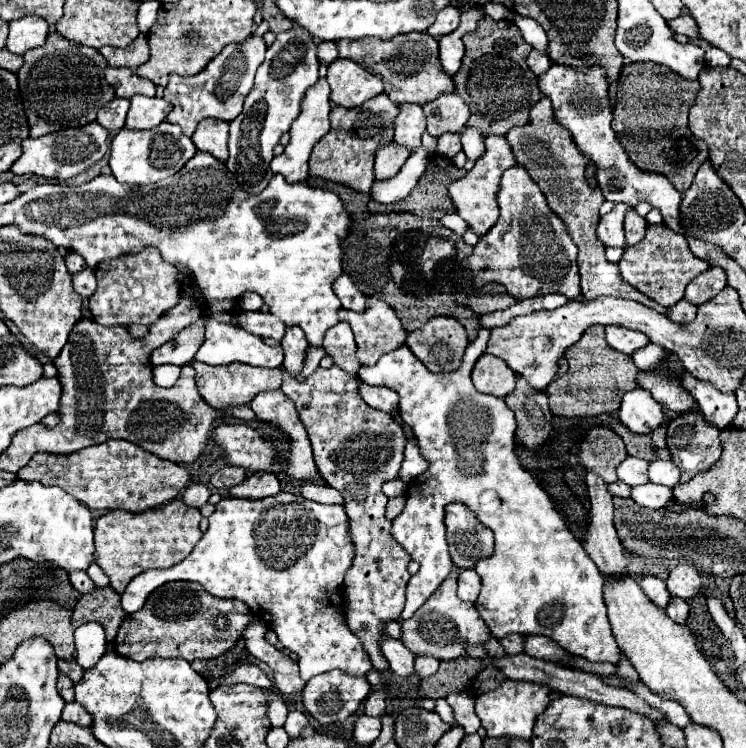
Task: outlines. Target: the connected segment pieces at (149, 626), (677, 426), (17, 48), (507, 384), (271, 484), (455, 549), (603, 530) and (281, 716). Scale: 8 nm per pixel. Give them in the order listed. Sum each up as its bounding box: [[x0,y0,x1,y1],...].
[[114,582,254,662],[668,412,722,482],[6,16,48,54],[472,354,516,396],[228,472,280,500],[446,502,492,568],[584,472,626,576],[268,694,288,728]]

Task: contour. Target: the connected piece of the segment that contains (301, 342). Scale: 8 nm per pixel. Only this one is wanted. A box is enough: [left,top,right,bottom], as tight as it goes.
[280,326,308,376]

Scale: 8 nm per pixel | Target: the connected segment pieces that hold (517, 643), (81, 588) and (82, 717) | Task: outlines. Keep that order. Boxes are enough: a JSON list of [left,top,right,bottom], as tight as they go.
[[500,634,524,656],[70,570,96,594],[62,702,92,726]]

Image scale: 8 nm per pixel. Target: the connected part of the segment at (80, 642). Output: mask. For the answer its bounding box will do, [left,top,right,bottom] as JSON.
[74,622,106,670]

